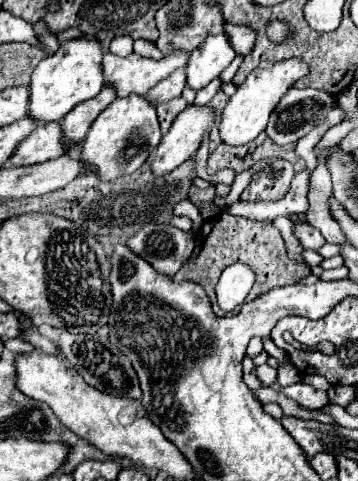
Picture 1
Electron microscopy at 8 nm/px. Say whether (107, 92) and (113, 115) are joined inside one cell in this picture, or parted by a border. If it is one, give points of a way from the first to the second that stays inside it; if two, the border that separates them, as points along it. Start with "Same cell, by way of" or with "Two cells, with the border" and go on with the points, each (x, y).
Two cells, with the border (77, 148), (84, 141), (90, 126), (98, 117), (98, 114), (116, 99)

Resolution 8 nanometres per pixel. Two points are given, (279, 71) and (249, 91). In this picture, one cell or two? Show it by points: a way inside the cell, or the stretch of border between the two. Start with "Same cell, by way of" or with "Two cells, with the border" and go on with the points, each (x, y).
Same cell, by way of (265, 84)

